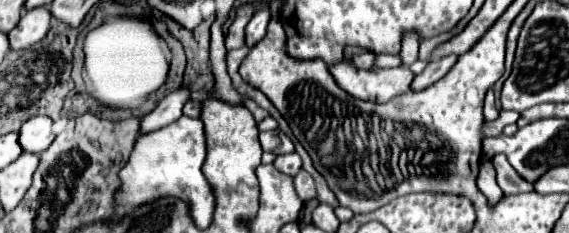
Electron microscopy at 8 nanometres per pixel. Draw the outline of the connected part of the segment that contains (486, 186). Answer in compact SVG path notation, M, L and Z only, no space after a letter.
M484 159L480 165L480 175L478 175L478 187L484 191L484 195L490 199L490 203L496 203L502 199L502 189L496 183L496 171L490 159Z

